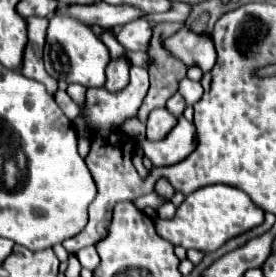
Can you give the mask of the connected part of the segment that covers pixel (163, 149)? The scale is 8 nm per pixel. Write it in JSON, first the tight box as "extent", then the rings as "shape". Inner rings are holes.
{"extent":[141,117,197,167],"shape":[[[181,117],[179,123],[175,125],[175,129],[165,139],[161,139],[161,141],[143,139],[141,147],[143,147],[145,157],[149,157],[155,167],[175,165],[195,151],[195,147],[197,147],[195,125],[189,123],[185,117]]]}

